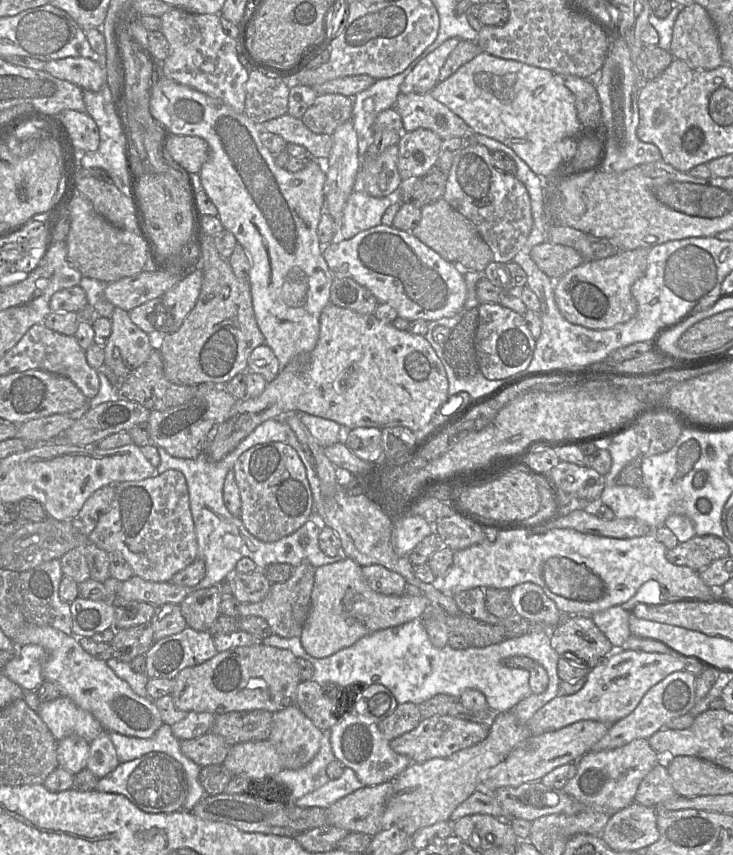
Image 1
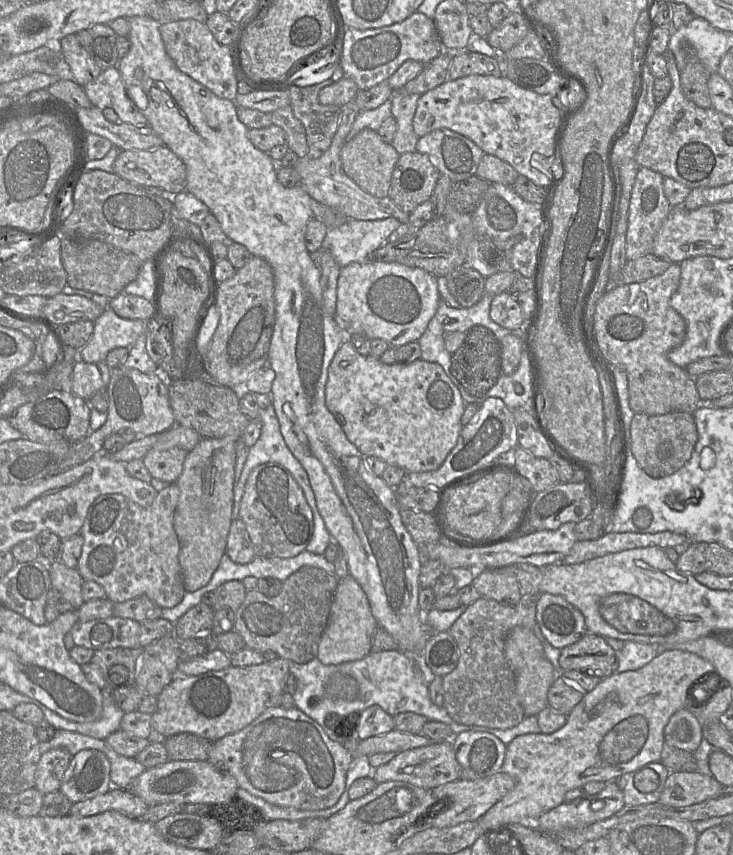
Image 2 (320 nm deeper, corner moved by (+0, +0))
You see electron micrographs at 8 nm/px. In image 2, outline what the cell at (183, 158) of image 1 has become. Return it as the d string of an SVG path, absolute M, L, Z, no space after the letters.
M166 145L148 150L122 150L113 166L113 173L139 187L159 187L168 196L186 190L186 166Z

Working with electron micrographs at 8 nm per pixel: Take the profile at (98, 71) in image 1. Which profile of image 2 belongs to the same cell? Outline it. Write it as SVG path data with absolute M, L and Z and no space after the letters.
M116 67L104 69L93 81L83 86L93 106L114 123L129 123L137 127L148 125L145 115L129 98L125 84Z

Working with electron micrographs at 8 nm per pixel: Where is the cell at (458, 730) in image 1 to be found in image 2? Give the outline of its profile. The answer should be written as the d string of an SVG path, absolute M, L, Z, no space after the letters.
M445 740L397 753L388 763L375 769L373 779L377 784L388 781L403 781L431 790L455 781L460 776L461 766L456 759L452 740Z

